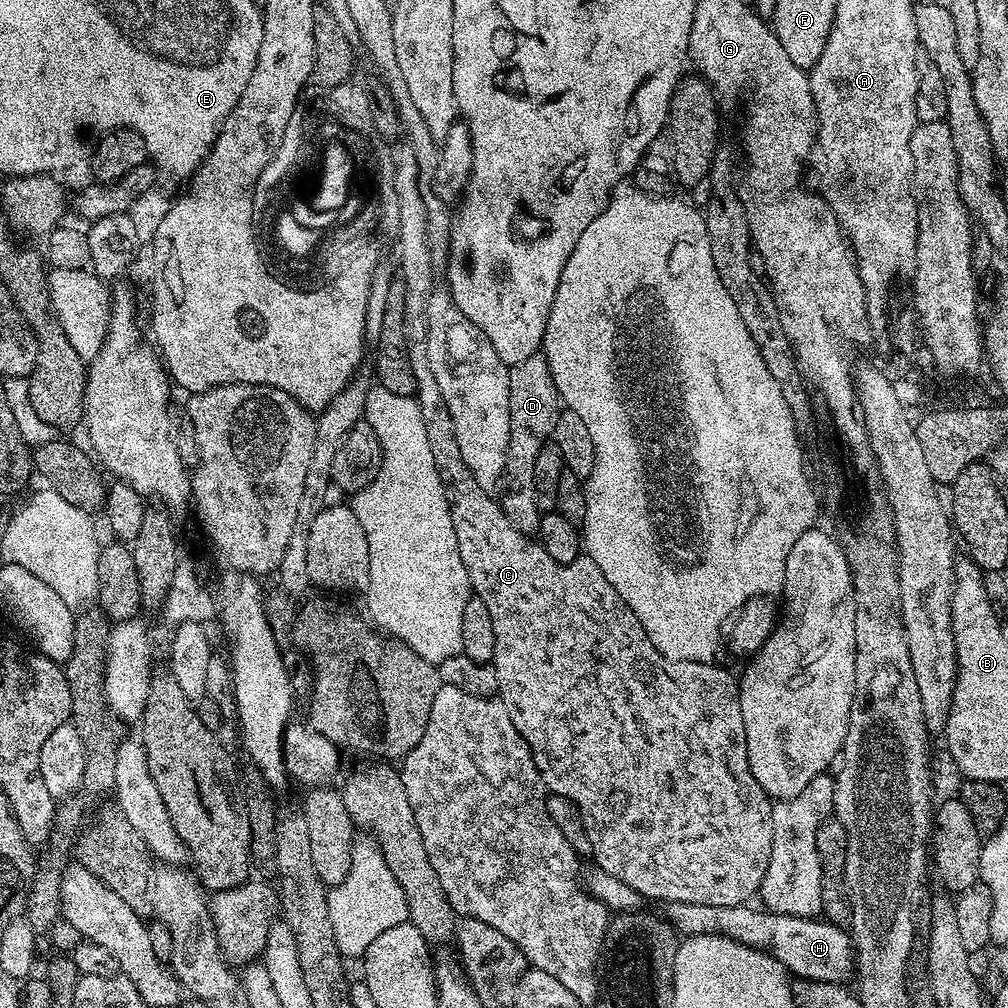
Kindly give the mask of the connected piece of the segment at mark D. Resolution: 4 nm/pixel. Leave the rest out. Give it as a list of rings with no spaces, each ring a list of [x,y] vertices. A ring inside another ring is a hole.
[[[542,354],[526,358],[526,362],[521,364],[511,365],[508,369],[508,377],[510,378],[510,446],[504,467],[503,483],[506,487],[499,493],[498,499],[506,518],[510,518],[512,525],[520,532],[532,534],[539,529],[542,515],[536,505],[534,458],[538,458],[538,450],[542,450],[542,446],[553,439],[556,423],[562,411],[562,401],[556,393],[548,359]]]

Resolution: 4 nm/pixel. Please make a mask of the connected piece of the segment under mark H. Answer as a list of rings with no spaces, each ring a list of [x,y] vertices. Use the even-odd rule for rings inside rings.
[[[673,900],[667,905],[666,919],[679,935],[685,937],[726,935],[740,944],[767,950],[793,977],[802,980],[844,984],[848,979],[853,979],[856,949],[852,946],[851,935],[845,929],[834,926],[823,918],[787,916],[752,907],[748,904],[702,906],[694,902]]]

